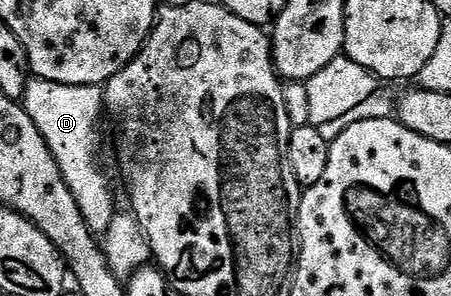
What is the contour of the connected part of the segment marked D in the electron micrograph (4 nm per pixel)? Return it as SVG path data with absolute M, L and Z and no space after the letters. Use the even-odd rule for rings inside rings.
M34 78L27 85L23 106L35 121L40 135L47 141L88 227L94 235L103 237L117 214L109 181L96 164L99 135L94 128L100 115L103 115L104 90L95 86L59 85L57 82Z

